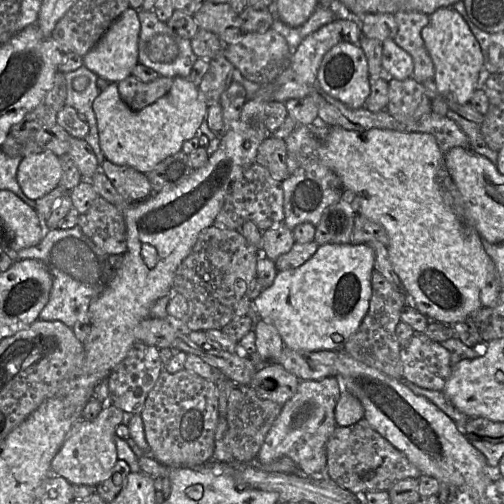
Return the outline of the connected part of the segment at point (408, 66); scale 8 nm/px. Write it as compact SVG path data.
M393 39L382 42L381 77L405 80L413 77L414 63L411 55L399 47Z

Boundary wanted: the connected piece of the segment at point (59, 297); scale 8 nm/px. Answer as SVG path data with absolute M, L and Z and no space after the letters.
M79 227L66 230L49 230L41 241L32 247L24 248L14 254L15 260L36 259L44 263L52 277L52 288L47 304L39 314L40 320L60 321L72 328L77 322L89 323L89 306L99 297L111 282L115 269L109 262L109 255L103 252L89 239Z

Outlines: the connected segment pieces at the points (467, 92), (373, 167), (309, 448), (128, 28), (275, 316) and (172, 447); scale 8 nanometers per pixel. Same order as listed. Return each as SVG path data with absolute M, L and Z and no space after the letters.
M440 7L429 15L421 36L434 65L434 83L447 100L459 104L470 103L470 98L483 76L483 54L479 42L463 17L453 7Z
M332 126L319 147L318 158L340 178L344 189L353 191L360 198L360 214L381 224L385 228L389 237L388 255L392 268L399 277L406 294L413 300L415 308L425 315L429 321L453 325L456 322L467 319L476 310L495 304L501 292L495 265L485 252L478 232L464 220L462 213L458 208L455 208L452 196L440 183L439 168L444 155L441 153L433 135L423 132L403 132L384 129L370 129L364 132L357 132L340 126Z
M334 376L300 381L296 393L282 406L256 459L267 465L282 457L289 457L306 476L326 474L327 442L337 427L335 407L342 391L342 386Z
M128 8L118 17L97 44L83 57L84 66L110 83L118 83L131 75L138 64L140 21L137 10Z
M325 244L297 268L278 271L273 284L253 302L261 319L272 323L286 347L293 350L342 350L345 342L359 328L368 312L372 295L371 275L375 253L366 244Z
M163 369L140 415L150 454L162 465L200 468L212 460L219 420L218 390L212 381L185 369L176 373Z

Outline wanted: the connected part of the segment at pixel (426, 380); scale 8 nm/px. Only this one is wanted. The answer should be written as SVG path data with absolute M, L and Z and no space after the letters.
M415 333L409 344L401 348L400 360L402 364L402 380L428 390L443 391L451 375L452 366L449 351L424 333Z

